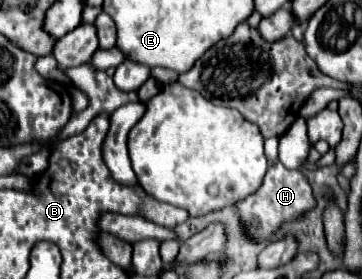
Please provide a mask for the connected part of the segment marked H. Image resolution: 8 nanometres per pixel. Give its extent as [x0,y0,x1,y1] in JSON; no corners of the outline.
[239,162,315,242]

